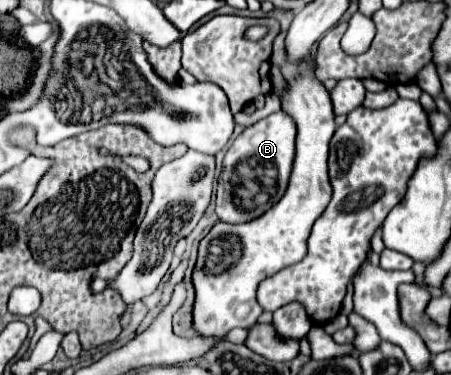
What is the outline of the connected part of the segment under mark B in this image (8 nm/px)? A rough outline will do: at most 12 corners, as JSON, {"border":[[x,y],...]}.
{"border":[[296,123],[246,127],[224,157],[220,221],[248,223],[282,199]]}

